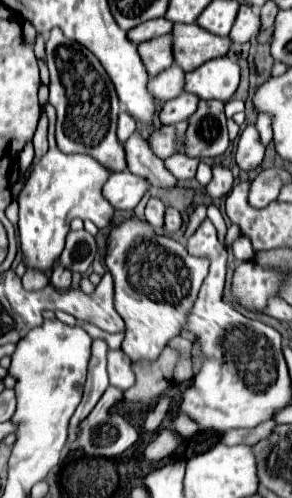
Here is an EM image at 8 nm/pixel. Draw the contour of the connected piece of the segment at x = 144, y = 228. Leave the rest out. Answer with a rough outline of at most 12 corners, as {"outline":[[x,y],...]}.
{"outline":[[132,218],[106,266],[122,352],[154,362],[186,328],[208,260]]}

